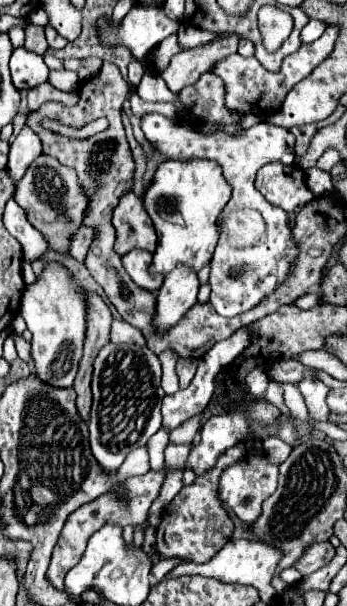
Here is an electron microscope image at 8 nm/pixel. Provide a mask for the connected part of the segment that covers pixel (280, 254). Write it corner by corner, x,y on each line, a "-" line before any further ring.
149,113
147,117
141,119
141,129
145,133
145,139
151,141
159,153
163,153
167,159
179,159
179,161
189,161
189,159
211,159
217,161
223,167
225,179
229,181
229,185
233,187
233,197
227,203
227,207
221,213
219,219
219,231
221,231
221,239
217,243
217,249
213,253
211,259
211,303
215,307
215,311
223,317
235,317
243,311
253,309
265,295
269,295
271,291
275,291
275,287
285,281
287,271
291,271
291,265
297,257
297,247
295,241
291,239
291,227
289,227
289,219
287,213
279,207
273,207
267,203
267,199
253,187
255,181
255,173
259,171
259,167
267,165
267,163
281,163
281,165
291,165
295,159
295,137
291,131
283,129
283,127
275,127
275,125
267,125
267,123
257,123
251,129
245,129
239,137
231,137
225,133
215,133
215,135
201,135
193,129
187,129
183,125
179,125
177,121
171,121
169,117
163,117
159,113

